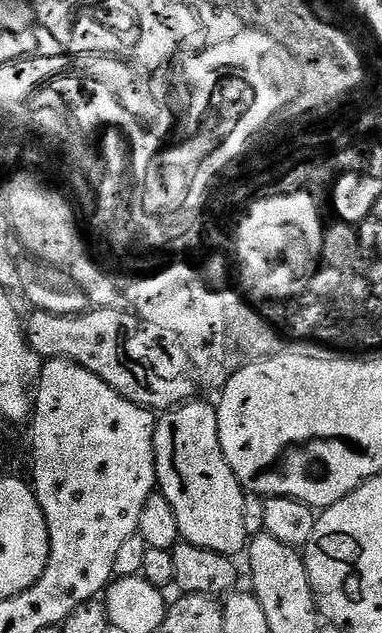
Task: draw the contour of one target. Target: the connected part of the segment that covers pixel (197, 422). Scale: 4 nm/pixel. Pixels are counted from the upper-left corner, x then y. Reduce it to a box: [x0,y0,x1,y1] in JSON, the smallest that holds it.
[154,400,248,556]

